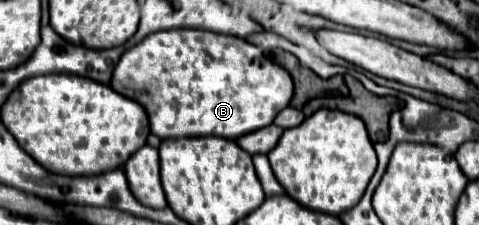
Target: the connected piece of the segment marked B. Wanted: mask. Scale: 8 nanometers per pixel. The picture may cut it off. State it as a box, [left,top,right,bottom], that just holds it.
[111,28,293,140]

